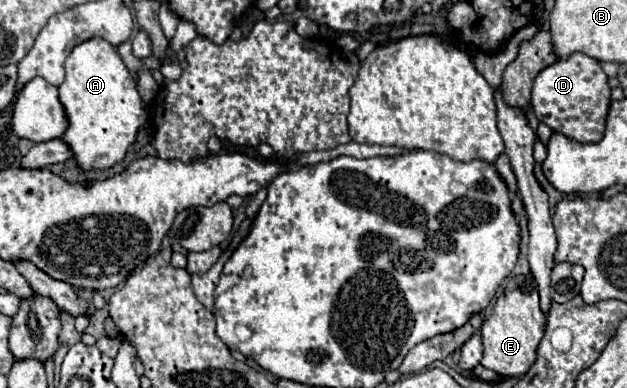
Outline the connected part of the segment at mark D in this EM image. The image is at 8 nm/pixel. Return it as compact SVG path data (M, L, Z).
M574 52L564 60L556 60L534 78L530 102L538 120L548 124L554 132L562 132L578 142L598 142L604 134L610 106L610 86L606 80L598 60Z

